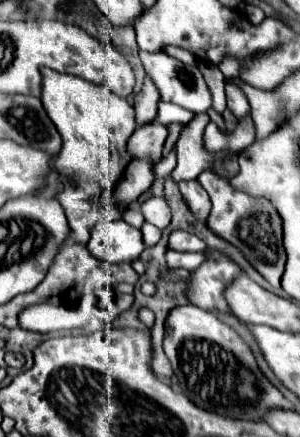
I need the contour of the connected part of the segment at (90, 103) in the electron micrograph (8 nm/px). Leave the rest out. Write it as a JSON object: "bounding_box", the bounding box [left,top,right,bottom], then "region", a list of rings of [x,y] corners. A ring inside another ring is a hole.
{"bounding_box":[41,68,135,244],"region":[[[43,68],[43,94],[41,94],[43,108],[51,122],[55,124],[57,132],[63,138],[63,148],[55,158],[55,168],[57,172],[65,178],[65,188],[57,194],[65,216],[71,218],[71,242],[81,242],[87,244],[91,236],[91,228],[97,222],[103,220],[119,220],[125,206],[115,204],[111,200],[113,190],[123,174],[123,168],[133,160],[133,156],[127,152],[127,140],[135,132],[135,110],[129,106],[127,100],[113,96],[105,88],[95,88],[93,84],[87,84],[85,80],[79,80],[77,76],[67,76],[59,72],[51,72],[49,68]],[[99,196],[105,196],[103,202],[99,202]]]}

